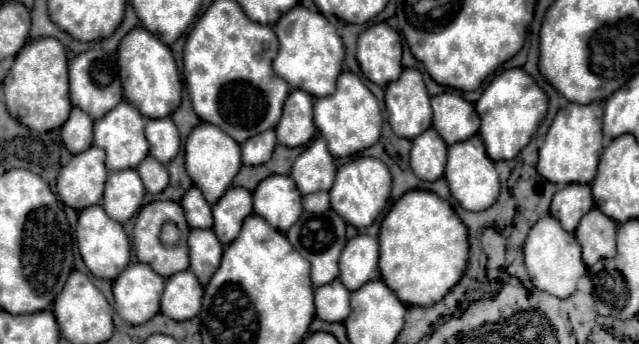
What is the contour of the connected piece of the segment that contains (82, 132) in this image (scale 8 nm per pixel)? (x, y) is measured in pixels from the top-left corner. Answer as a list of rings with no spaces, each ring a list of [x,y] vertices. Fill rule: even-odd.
[[[72,108],[68,120],[60,128],[60,134],[72,154],[84,152],[84,148],[92,146],[92,118],[80,108]]]

